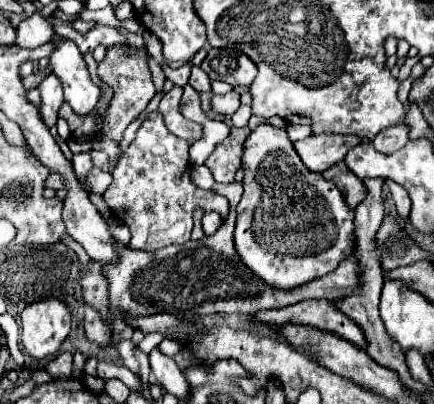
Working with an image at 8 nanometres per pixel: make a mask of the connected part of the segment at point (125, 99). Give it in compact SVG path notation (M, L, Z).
M127 47L109 49L107 59L103 63L99 63L99 79L105 81L113 89L101 131L103 131L103 135L107 135L115 143L119 143L123 139L123 131L129 127L129 123L133 123L141 115L141 111L145 111L147 103L155 95L155 85L151 81L151 71L147 65L145 49L127 49Z

